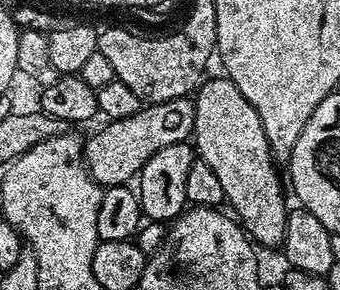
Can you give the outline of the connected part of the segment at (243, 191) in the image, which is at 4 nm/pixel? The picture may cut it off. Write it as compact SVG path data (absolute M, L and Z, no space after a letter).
M226 76L210 78L208 77L193 95L195 104L193 149L198 161L209 164L209 168L213 168L213 173L221 180L221 188L225 188L226 205L232 206L230 209L234 217L247 231L252 243L260 247L261 245L282 247L289 205L287 206L286 200L283 199L285 182L284 179L283 182L279 179L279 170L275 167L277 159L269 148L269 140L265 136L261 116L257 116L257 108L253 108L253 104L249 104L249 100L241 96L241 88L237 88L237 84L233 84L230 78Z

